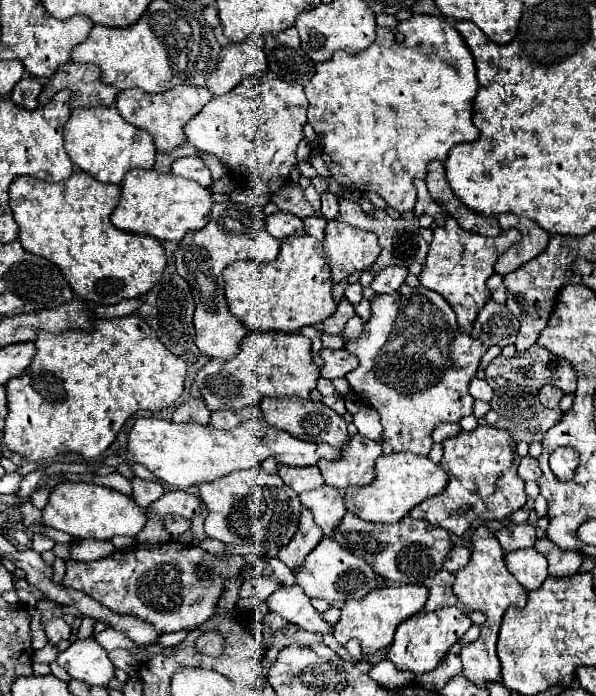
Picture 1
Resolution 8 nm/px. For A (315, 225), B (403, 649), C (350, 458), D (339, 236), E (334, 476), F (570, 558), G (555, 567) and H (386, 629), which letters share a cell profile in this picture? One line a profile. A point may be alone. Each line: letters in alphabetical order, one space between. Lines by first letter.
A
B
C E
D
F G
H

